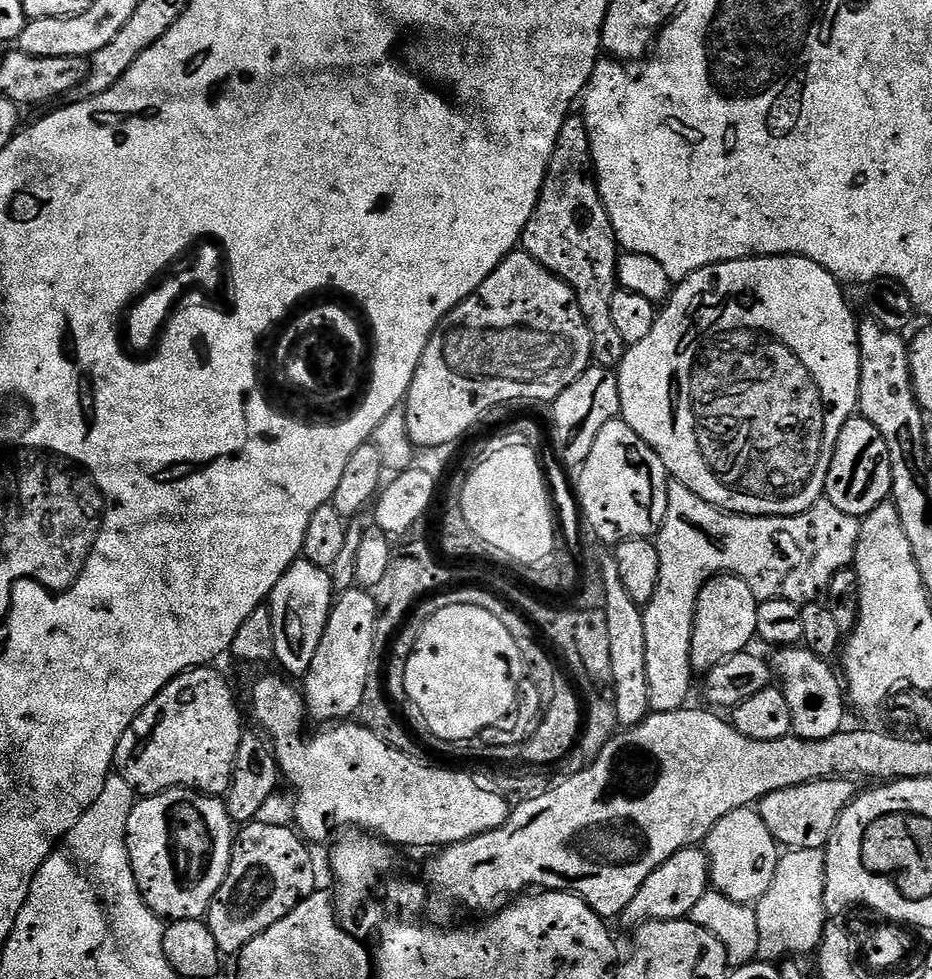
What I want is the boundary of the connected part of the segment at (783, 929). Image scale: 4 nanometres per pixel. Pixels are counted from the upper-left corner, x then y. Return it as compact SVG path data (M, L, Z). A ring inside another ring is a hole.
M793 848L781 855L774 870L770 890L756 901L758 918L758 957L764 962L780 962L785 958L801 958L807 952L815 953L824 938L826 913L826 852L824 848L802 850Z

